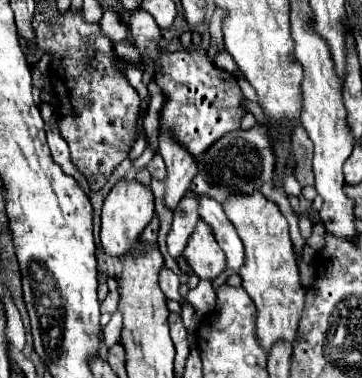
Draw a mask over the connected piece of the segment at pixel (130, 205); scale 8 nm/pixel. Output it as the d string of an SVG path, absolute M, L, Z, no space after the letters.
M119 179L105 197L101 213L101 245L105 253L111 257L121 257L125 251L129 251L153 215L153 193L149 185L143 185L137 179Z

